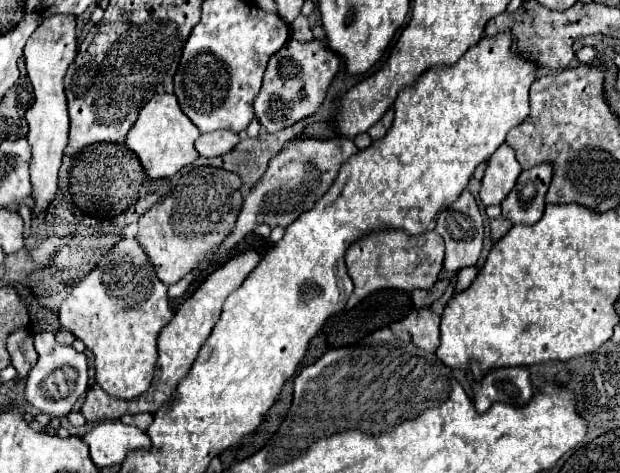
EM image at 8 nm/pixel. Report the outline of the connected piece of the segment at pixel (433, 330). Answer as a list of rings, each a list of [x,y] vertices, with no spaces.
[[[430,309],[412,311],[406,319],[390,325],[392,333],[402,341],[414,341],[416,347],[428,353],[436,353],[440,345],[440,315],[432,313]]]

